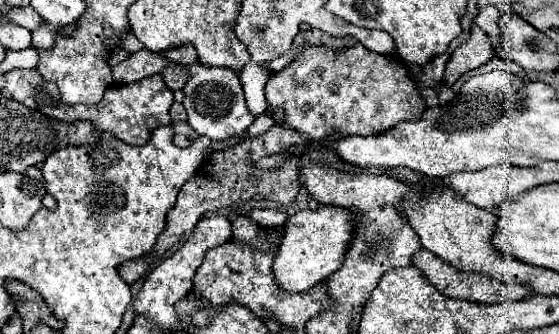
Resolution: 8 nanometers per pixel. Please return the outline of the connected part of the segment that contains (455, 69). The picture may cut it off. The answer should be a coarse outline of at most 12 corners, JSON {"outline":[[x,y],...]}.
{"outline":[[472,25],[470,39],[446,63],[444,85],[494,57],[490,37]]}

